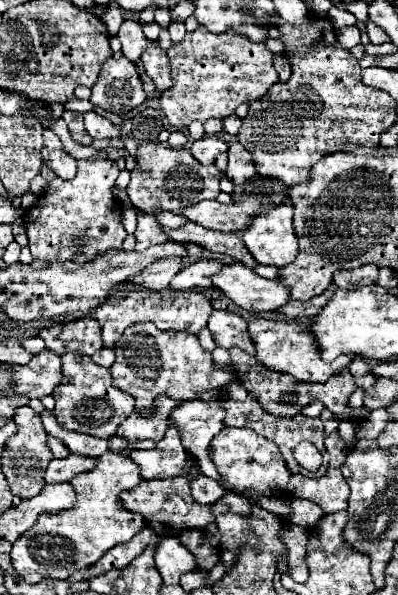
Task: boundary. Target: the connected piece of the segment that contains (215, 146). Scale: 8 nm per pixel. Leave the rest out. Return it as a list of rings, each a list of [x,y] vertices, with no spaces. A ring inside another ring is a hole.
[[[205,135],[203,139],[193,141],[189,151],[191,151],[191,155],[193,155],[199,163],[203,163],[203,165],[211,165],[219,153],[227,151],[227,143],[221,141],[219,137],[215,137],[215,135],[211,135],[211,137]]]

